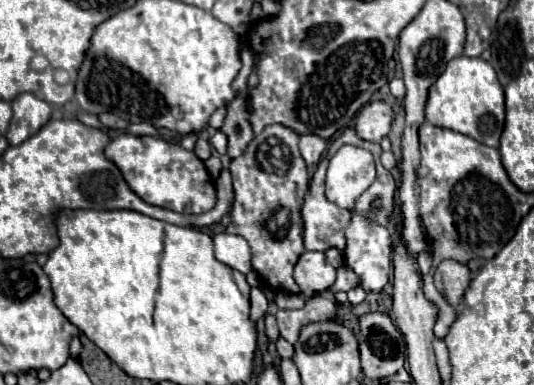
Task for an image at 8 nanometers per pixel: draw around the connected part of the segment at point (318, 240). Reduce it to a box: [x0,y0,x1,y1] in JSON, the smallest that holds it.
[302,163,350,251]

